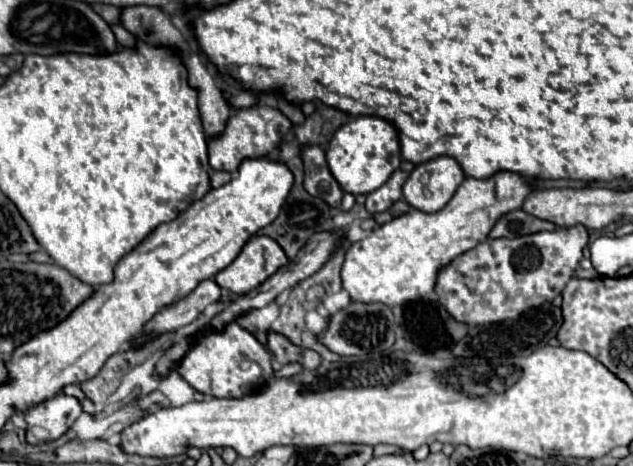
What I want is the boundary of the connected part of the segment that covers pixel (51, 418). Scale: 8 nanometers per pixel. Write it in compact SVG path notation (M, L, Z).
M58 394L50 400L44 400L42 404L36 404L30 408L30 412L24 414L26 442L44 444L64 436L80 414L80 402L68 394Z

